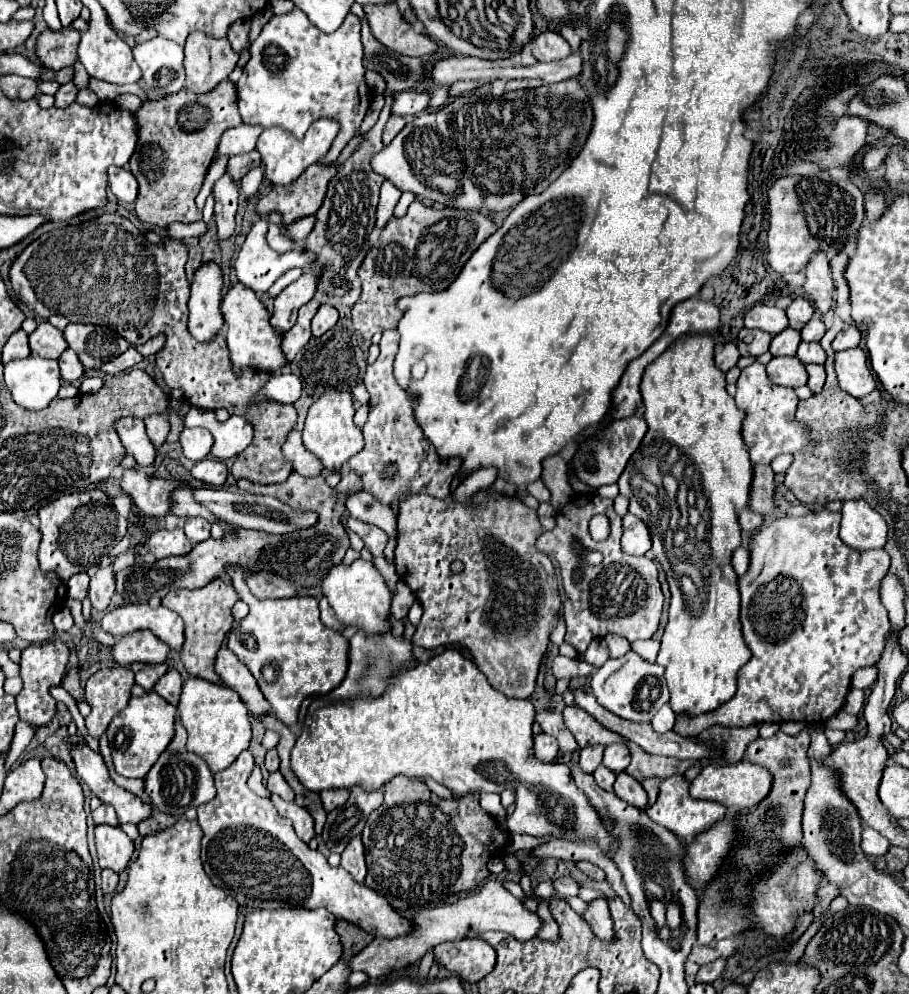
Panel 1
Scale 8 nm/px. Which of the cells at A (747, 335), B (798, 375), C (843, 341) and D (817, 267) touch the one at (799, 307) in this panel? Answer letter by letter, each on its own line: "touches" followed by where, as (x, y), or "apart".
A: apart
B: apart
C: apart
D: touches (811, 302)

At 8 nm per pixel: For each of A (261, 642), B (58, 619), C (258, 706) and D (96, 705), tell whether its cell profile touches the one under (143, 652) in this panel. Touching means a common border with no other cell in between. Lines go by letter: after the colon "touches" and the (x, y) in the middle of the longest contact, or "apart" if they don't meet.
A: apart
B: apart
C: apart
D: touches (123, 665)

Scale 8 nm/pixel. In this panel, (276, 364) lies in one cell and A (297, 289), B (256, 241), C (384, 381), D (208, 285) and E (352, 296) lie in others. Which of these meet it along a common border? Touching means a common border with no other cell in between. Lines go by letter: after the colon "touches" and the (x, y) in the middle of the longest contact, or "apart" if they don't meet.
A: touches (273, 327)
B: touches (250, 288)
C: apart
D: touches (222, 312)
E: apart

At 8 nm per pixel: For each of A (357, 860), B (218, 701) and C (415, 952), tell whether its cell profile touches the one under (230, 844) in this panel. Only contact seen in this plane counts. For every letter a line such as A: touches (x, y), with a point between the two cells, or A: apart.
A: touches (350, 875)
B: touches (232, 762)
C: touches (397, 935)

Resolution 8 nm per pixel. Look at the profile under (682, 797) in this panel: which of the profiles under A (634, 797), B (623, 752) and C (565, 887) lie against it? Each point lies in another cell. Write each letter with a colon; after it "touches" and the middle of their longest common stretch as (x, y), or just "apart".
A: touches (646, 794)
B: apart
C: apart

